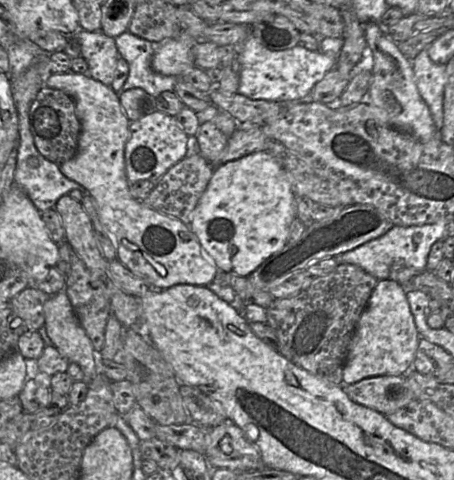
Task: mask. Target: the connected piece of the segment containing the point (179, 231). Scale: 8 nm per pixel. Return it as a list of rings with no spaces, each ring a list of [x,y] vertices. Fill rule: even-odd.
[[[71,70],[66,73],[51,74],[45,85],[64,91],[76,102],[81,123],[78,150],[72,159],[59,165],[60,170],[66,177],[89,191],[102,225],[116,238],[117,259],[135,275],[149,282],[154,289],[168,289],[177,284],[206,286],[213,282],[219,269],[189,224],[146,206],[130,192],[130,182],[125,170],[125,145],[129,138],[131,121],[122,109],[119,93],[111,86],[92,78],[88,73],[76,73]]]

